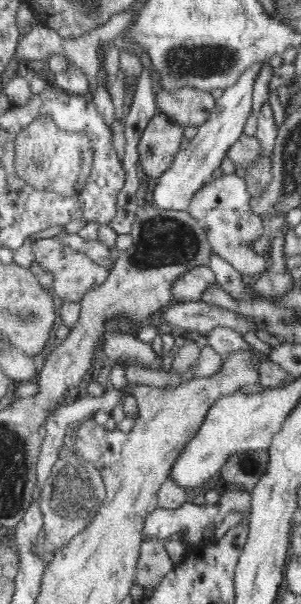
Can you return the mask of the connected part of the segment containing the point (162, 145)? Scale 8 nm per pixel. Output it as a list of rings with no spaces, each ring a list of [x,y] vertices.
[[[156,112],[139,140],[139,162],[145,177],[153,183],[168,168],[180,150],[183,127],[172,122],[164,112]]]

